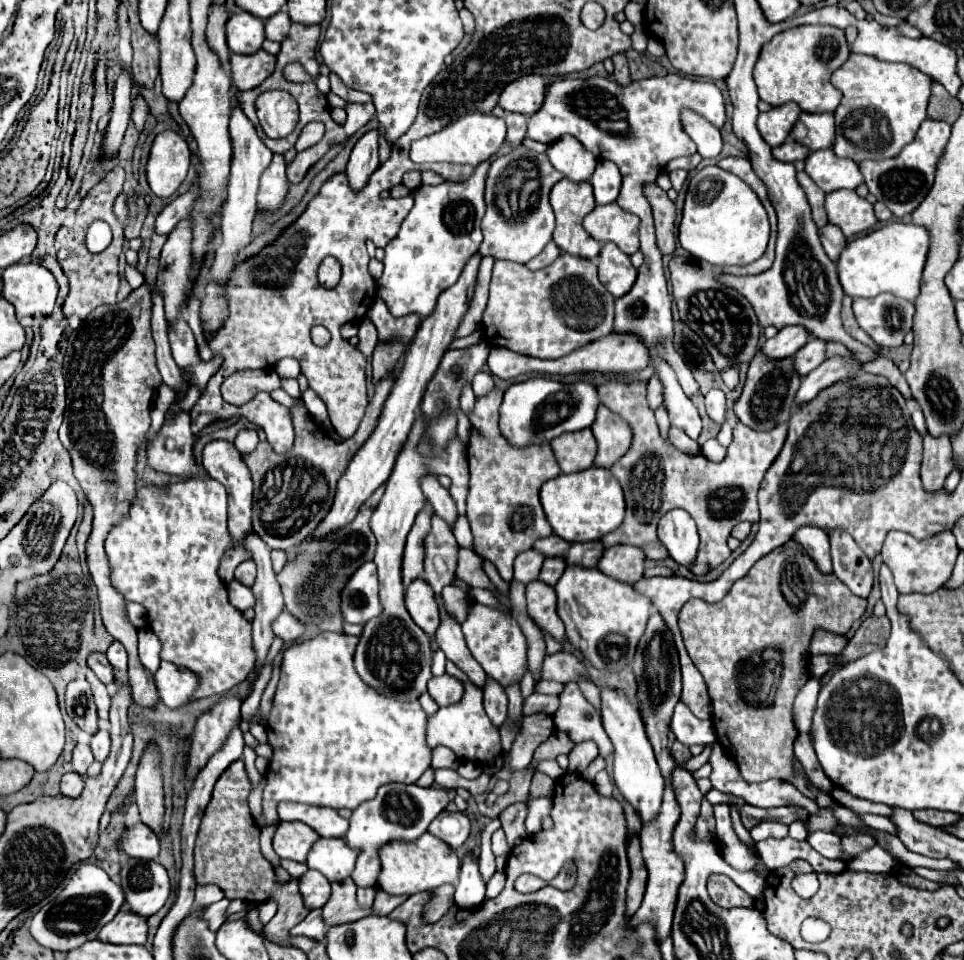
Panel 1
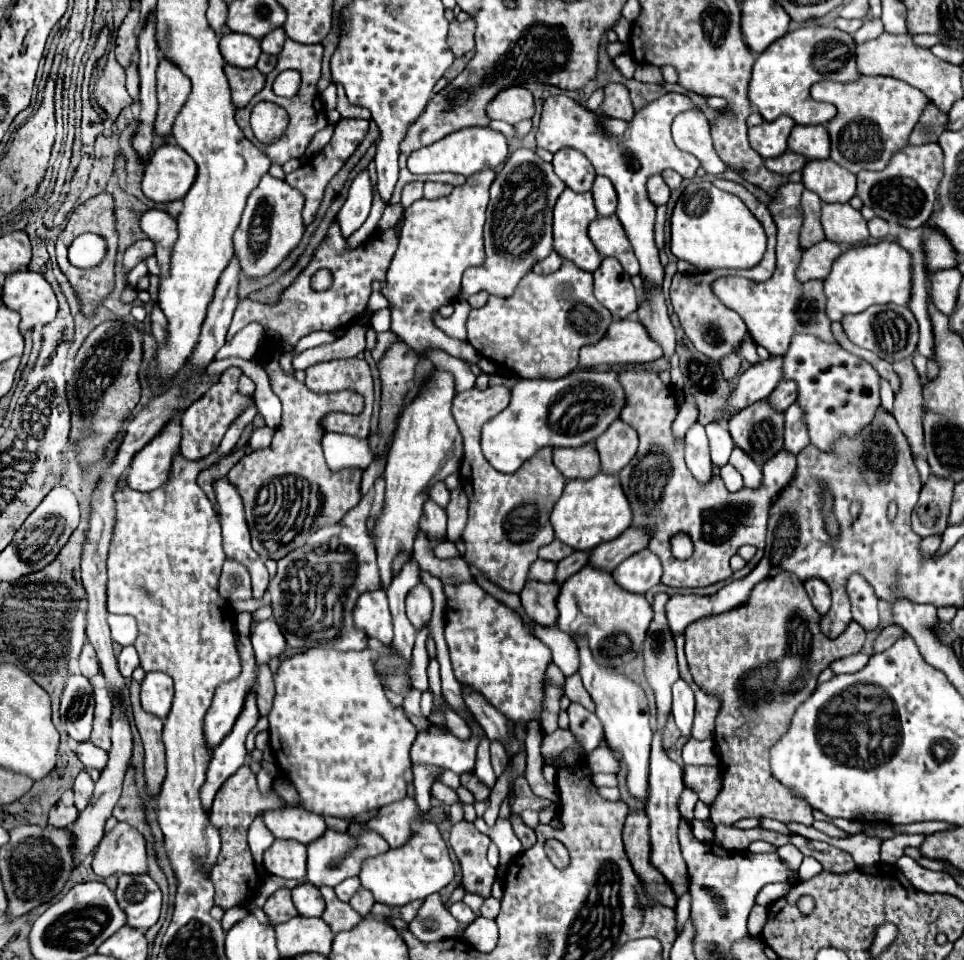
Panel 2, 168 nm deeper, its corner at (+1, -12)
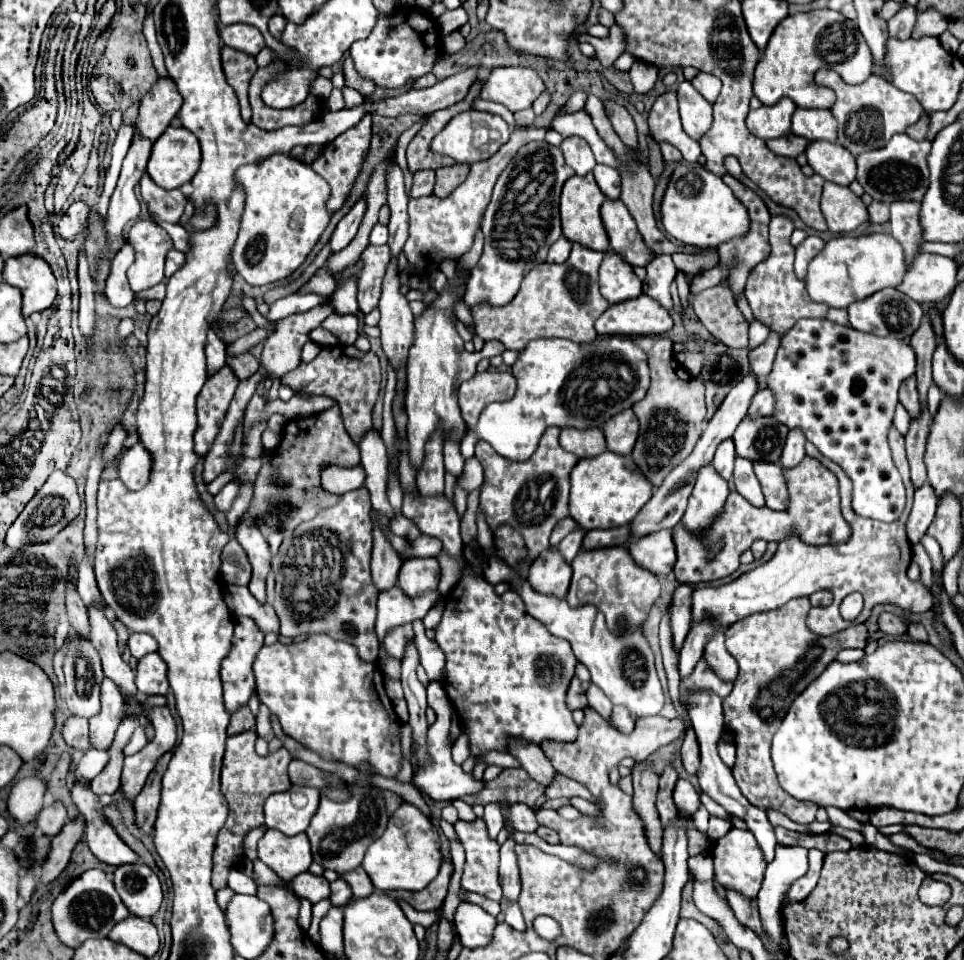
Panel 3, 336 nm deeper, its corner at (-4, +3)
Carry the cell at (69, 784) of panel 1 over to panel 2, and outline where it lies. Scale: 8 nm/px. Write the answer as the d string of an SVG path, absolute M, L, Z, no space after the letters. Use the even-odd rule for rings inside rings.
M61 800L51 808L51 812L49 812L49 826L71 826L75 820L77 820L77 816L79 816L79 810L71 804L71 806L67 806L67 804L63 804Z

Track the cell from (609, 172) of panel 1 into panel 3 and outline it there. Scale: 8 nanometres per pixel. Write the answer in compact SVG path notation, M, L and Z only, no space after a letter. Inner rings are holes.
M596 165L594 167L594 177L598 187L608 199L618 199L620 197L620 173L608 165Z

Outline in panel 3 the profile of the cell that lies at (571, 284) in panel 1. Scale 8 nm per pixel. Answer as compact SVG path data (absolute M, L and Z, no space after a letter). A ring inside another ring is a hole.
M580 243L572 245L572 253L566 263L556 265L556 263L542 263L536 265L522 281L522 287L518 295L504 307L490 307L490 305L478 305L472 309L472 319L476 325L476 335L482 337L484 341L496 339L506 345L506 349L522 351L528 341L540 339L540 337L564 337L574 343L592 343L596 339L596 329L594 321L610 307L610 303L600 295L598 291L598 267L604 259L604 253L592 251Z

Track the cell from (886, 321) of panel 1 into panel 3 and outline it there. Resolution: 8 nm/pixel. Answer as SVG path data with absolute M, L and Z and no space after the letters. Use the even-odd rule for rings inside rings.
M882 289L868 299L852 303L848 307L848 319L850 319L850 327L864 331L864 333L872 333L872 335L878 335L878 337L910 339L912 333L918 329L920 321L924 319L924 311L916 301L906 297L898 289Z

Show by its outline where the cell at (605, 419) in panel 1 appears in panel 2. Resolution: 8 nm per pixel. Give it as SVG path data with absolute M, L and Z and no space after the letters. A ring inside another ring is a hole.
M615 420L607 432L595 440L601 456L601 470L605 474L617 474L637 452L637 432L621 420Z

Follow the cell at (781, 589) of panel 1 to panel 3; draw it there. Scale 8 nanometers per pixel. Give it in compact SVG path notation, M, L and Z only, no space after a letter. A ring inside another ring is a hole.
M800 597L800 599L792 599L790 603L786 603L784 607L776 609L776 611L766 611L766 613L756 613L750 615L742 621L736 621L732 627L726 629L726 649L728 653L738 661L738 681L734 681L734 689L728 697L724 697L724 721L726 721L726 729L732 731L734 735L734 743L736 743L736 765L732 769L732 775L736 779L738 789L742 791L742 795L758 809L774 809L774 811L782 811L784 815L788 815L792 821L796 823L812 823L814 815L818 811L816 805L812 805L810 801L798 801L794 799L790 793L786 793L774 773L772 767L772 759L770 759L770 741L772 735L776 733L778 725L780 725L780 717L784 717L784 713L788 711L788 705L792 705L792 701L804 691L804 685L808 685L808 681L814 681L838 655L838 651L842 649L856 649L856 647L866 647L866 625L852 625L836 635L830 637L818 637L814 635L808 627L806 627L806 615L810 611L810 601L808 597Z

